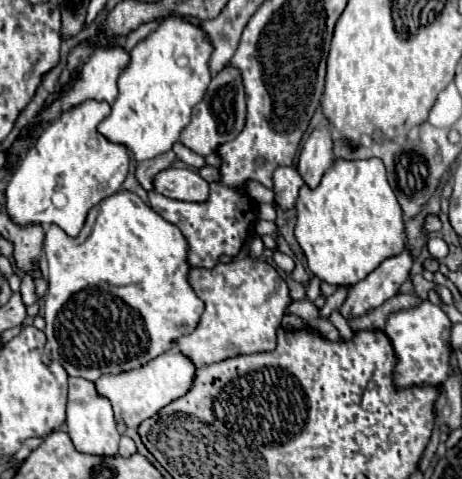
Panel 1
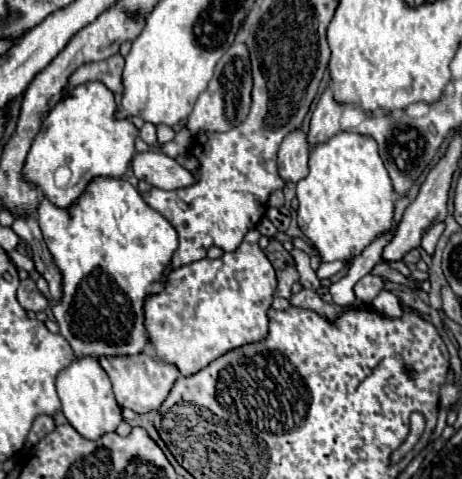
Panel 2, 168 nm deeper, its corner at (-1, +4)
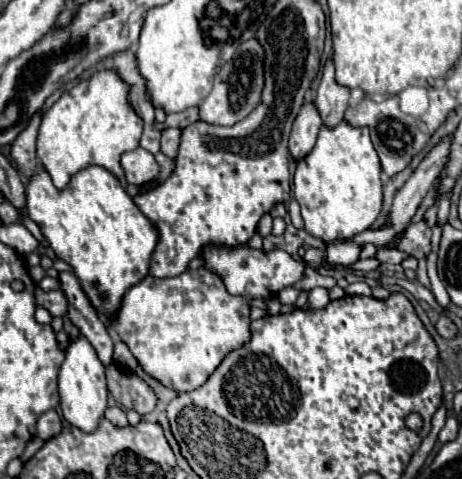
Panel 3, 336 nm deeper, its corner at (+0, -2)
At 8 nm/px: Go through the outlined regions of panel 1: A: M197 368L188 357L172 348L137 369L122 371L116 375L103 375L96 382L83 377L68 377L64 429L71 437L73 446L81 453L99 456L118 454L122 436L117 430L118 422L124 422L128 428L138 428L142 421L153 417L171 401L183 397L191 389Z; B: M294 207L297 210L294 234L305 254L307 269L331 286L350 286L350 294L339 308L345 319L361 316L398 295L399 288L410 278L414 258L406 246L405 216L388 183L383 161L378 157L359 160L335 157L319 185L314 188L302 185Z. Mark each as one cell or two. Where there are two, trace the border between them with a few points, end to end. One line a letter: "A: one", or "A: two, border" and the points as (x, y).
A: two, border (96, 382), (95, 388), (110, 403), (113, 416), (117, 422)
B: two, border (406, 246), (398, 253), (385, 258), (375, 268), (350, 286)

